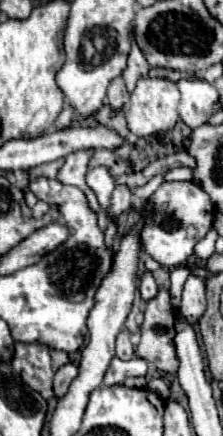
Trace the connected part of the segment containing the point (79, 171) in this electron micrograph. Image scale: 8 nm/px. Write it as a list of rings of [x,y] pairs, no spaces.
[[[76,150],[76,152],[68,154],[66,156],[66,164],[58,172],[58,180],[62,184],[78,186],[86,194],[86,200],[90,202],[90,210],[94,210],[98,214],[100,212],[100,204],[98,204],[96,194],[92,192],[92,188],[86,184],[86,172],[88,172],[88,162],[90,162],[92,154],[94,154],[94,150]]]

